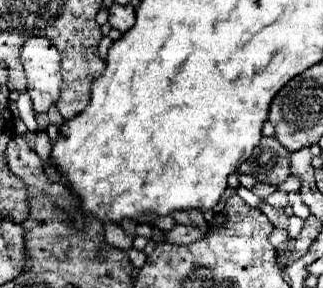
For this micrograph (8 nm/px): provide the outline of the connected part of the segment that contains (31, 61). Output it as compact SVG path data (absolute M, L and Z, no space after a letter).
M31 37L21 49L21 63L27 73L27 91L37 113L47 113L61 91L61 57L55 45L43 37Z

